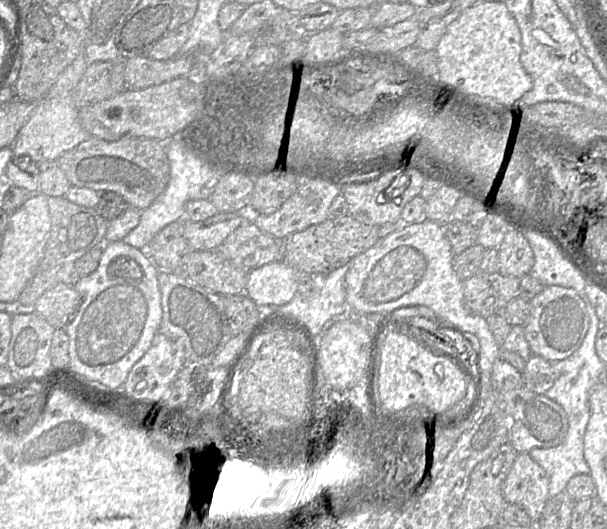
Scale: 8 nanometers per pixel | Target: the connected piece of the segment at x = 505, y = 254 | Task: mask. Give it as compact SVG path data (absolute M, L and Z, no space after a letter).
M511 228L498 249L500 273L518 278L530 273L535 262L533 250L519 230Z

